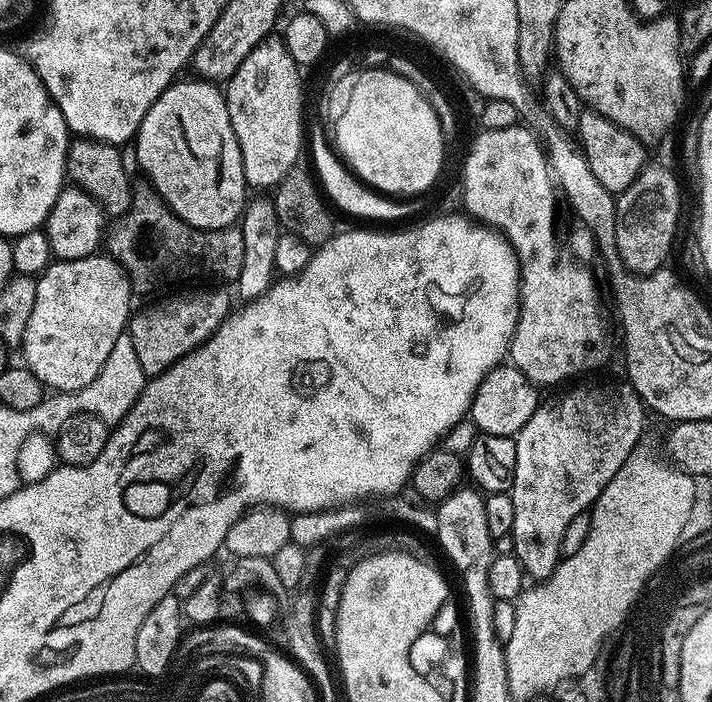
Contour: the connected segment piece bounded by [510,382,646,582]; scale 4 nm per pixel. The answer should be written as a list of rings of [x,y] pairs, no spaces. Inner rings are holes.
[[[627,382],[616,384],[613,388],[572,388],[569,392],[564,392],[561,396],[556,396],[553,400],[541,403],[535,410],[531,418],[522,426],[520,432],[516,433],[514,439],[516,442],[516,461],[514,462],[514,482],[510,489],[510,495],[514,502],[514,526],[510,533],[512,540],[511,551],[518,558],[522,566],[525,577],[532,582],[543,582],[551,578],[554,570],[559,566],[562,559],[562,538],[566,534],[566,526],[578,518],[578,514],[589,511],[592,505],[596,503],[598,497],[602,494],[604,487],[618,474],[618,470],[630,459],[637,451],[636,443],[640,440],[640,435],[644,432],[644,414],[646,407],[638,393],[633,390]]]

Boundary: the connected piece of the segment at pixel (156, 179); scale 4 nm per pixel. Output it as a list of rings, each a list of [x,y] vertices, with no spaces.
[[[177,79],[146,110],[140,129],[136,131],[136,160],[149,176],[155,195],[163,200],[177,216],[195,228],[231,228],[241,219],[246,208],[244,167],[238,138],[230,126],[230,114],[224,101],[224,92],[212,80]]]

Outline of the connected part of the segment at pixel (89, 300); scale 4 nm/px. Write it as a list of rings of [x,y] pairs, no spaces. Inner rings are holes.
[[[100,255],[56,260],[36,280],[36,301],[22,353],[23,363],[45,389],[77,392],[90,386],[98,378],[98,370],[102,370],[114,342],[129,327],[134,312],[130,276],[119,259]]]

